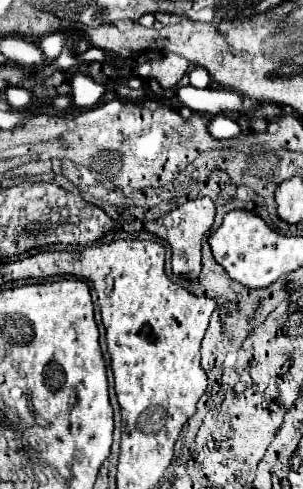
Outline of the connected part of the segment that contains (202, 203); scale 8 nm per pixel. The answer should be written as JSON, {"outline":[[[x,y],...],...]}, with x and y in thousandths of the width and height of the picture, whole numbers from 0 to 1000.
{"outline":[[[650,405],[650,409],[624,409],[597,421],[584,421],[578,429],[551,434],[525,450],[492,454],[492,474],[551,491],[571,507],[564,540],[571,540],[578,564],[611,564],[611,569],[637,573],[663,560],[663,487],[703,462],[703,446],[710,446],[703,413],[690,405]]]}

